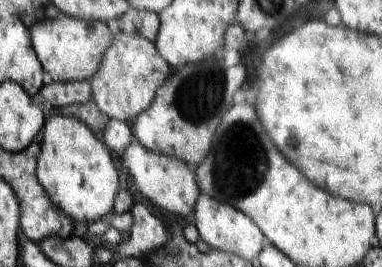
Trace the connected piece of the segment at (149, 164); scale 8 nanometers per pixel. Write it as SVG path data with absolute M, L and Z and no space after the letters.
M135 137L131 138L131 143L124 149L121 156L124 167L127 168L129 176L133 179L142 197L163 209L165 216L167 213L172 213L173 216L179 218L187 217L194 210L200 195L199 185L197 185L194 171L187 167L187 163L170 155L149 151Z

